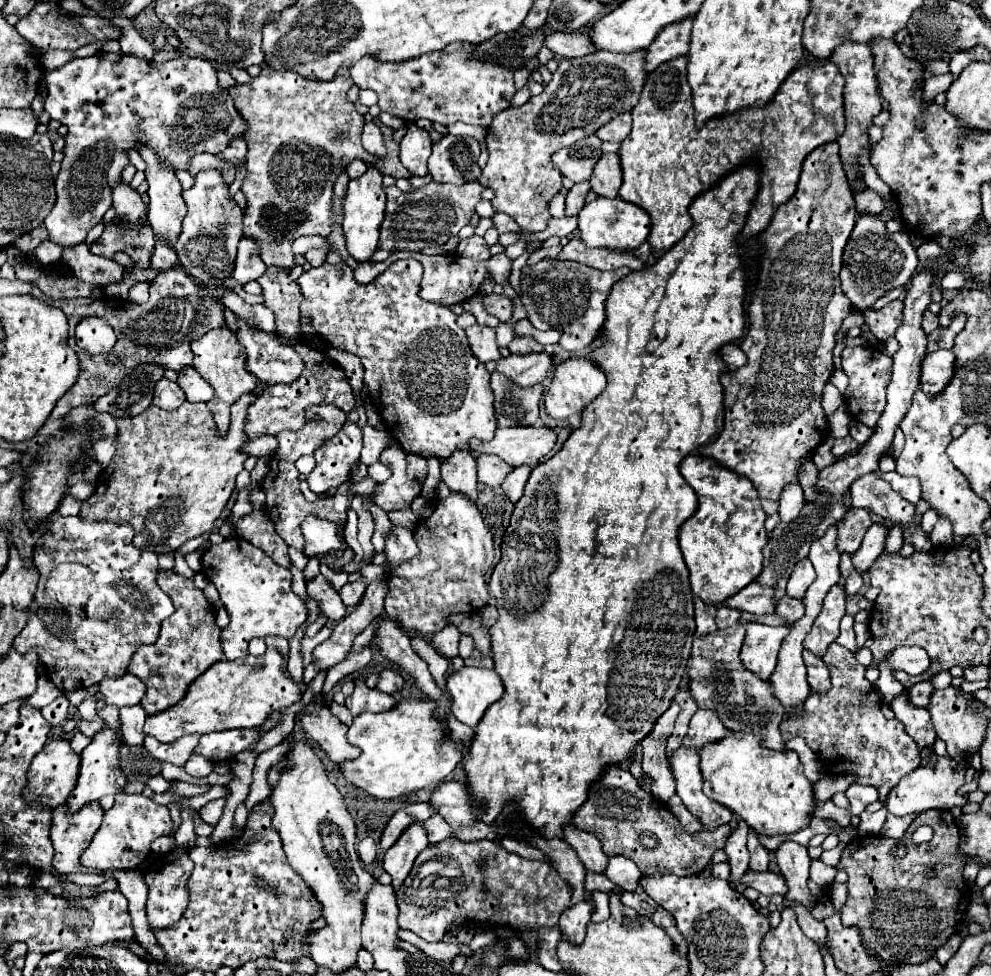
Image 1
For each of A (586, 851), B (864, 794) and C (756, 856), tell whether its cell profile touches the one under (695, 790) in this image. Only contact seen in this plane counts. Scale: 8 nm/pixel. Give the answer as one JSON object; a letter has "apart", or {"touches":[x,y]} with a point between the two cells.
{"A":"apart","B":"apart","C":"apart"}

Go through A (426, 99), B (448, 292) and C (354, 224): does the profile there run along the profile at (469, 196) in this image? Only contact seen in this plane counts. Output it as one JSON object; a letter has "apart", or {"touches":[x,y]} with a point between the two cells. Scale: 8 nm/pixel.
{"A":"apart","B":{"touches":[407,249]},"C":{"touches":[382,218]}}

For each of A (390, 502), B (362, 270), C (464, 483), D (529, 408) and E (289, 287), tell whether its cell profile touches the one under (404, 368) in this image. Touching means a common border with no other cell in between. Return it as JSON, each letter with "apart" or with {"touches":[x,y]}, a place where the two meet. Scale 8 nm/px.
{"A":{"touches":[405,451]},"B":{"touches":[369,281]},"C":{"touches":[453,452]},"D":{"touches":[493,400]},"E":{"touches":[302,297]}}

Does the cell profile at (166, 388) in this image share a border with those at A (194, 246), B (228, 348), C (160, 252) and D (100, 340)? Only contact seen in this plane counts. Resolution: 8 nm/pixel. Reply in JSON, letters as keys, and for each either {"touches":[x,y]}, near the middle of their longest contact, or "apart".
{"A":"apart","B":"apart","C":"apart","D":"apart"}

